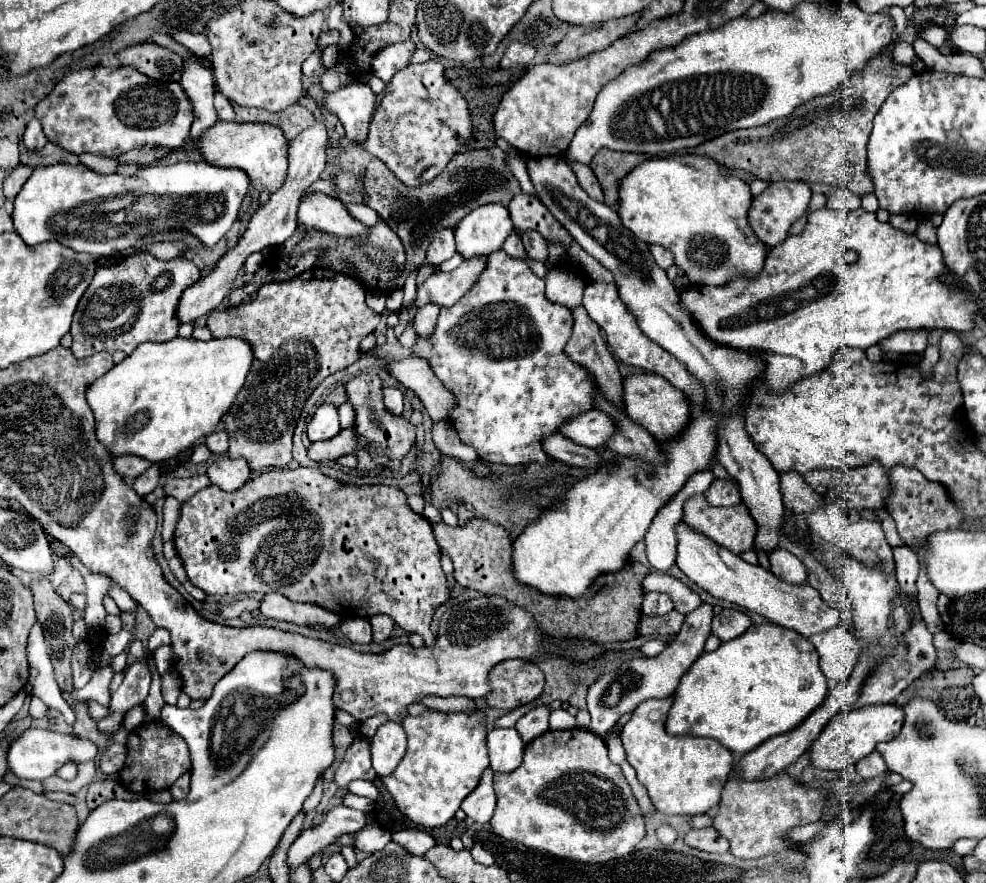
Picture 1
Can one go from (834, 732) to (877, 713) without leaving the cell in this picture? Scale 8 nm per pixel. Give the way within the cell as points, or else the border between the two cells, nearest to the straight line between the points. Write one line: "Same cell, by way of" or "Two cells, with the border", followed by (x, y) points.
Same cell, by way of (843, 731)

